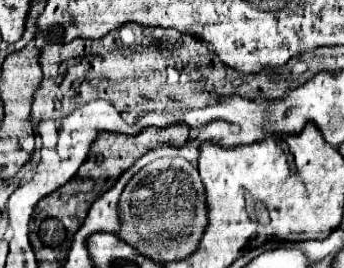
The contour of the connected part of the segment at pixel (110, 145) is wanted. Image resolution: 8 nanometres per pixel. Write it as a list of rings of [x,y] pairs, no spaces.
[[[175,124],[166,128],[146,127],[136,135],[123,134],[123,137],[119,133],[107,133],[107,131],[103,131],[93,141],[89,157],[81,165],[79,173],[69,183],[65,183],[61,189],[57,189],[49,197],[45,197],[39,203],[39,211],[43,211],[45,217],[59,219],[63,223],[63,227],[67,229],[67,233],[73,235],[79,229],[79,225],[83,223],[83,217],[87,213],[89,203],[93,203],[95,197],[99,197],[103,191],[111,189],[111,185],[117,181],[117,177],[119,177],[119,173],[123,173],[123,169],[129,169],[149,149],[154,149],[155,147],[159,147],[159,145],[181,146],[184,145],[188,138],[189,127],[186,124]]]

